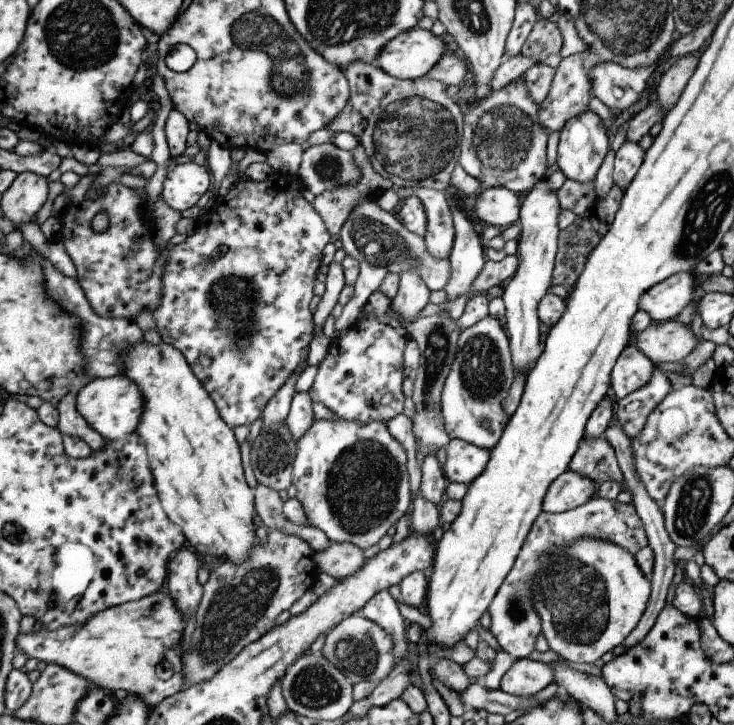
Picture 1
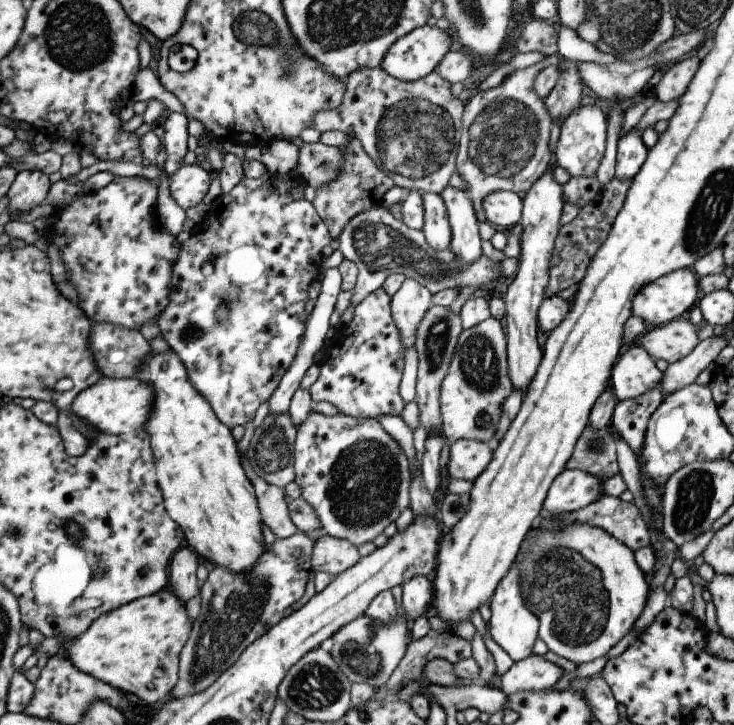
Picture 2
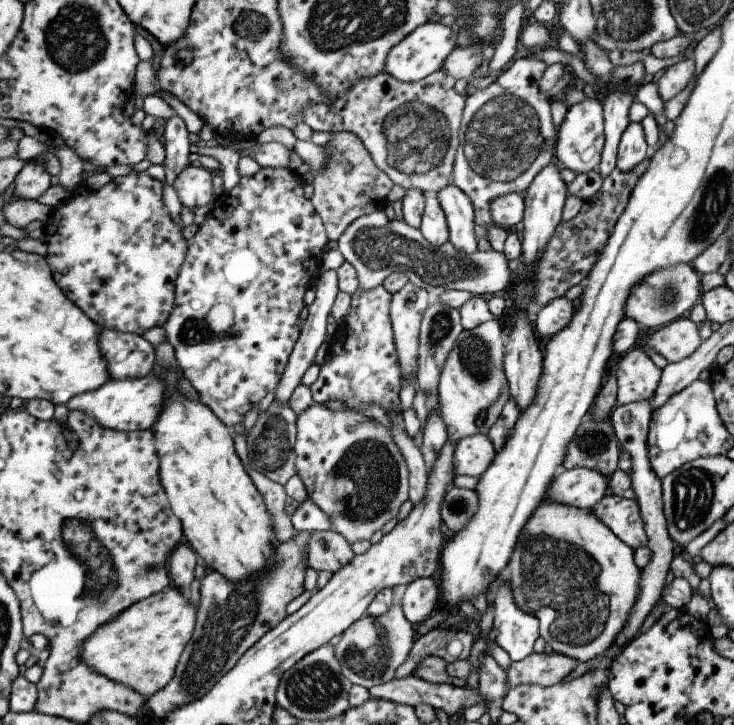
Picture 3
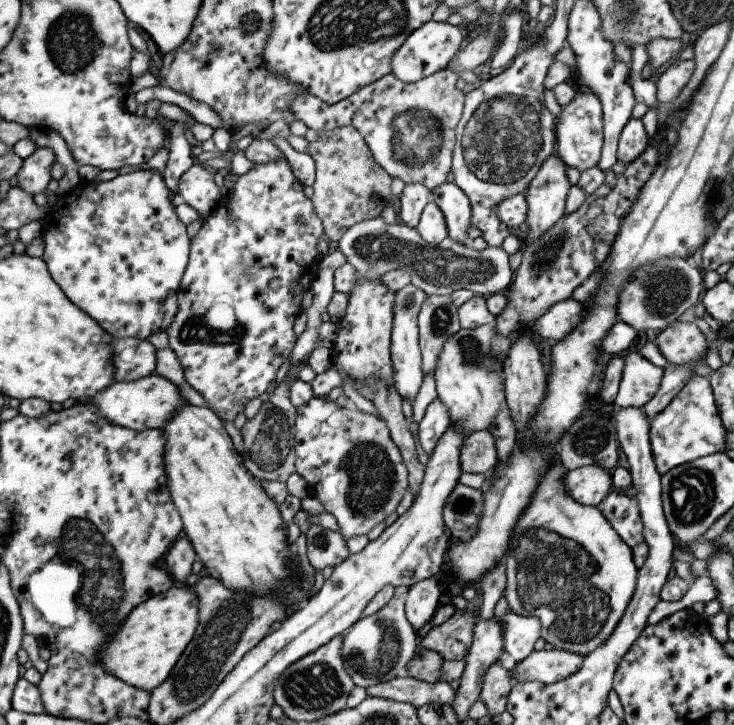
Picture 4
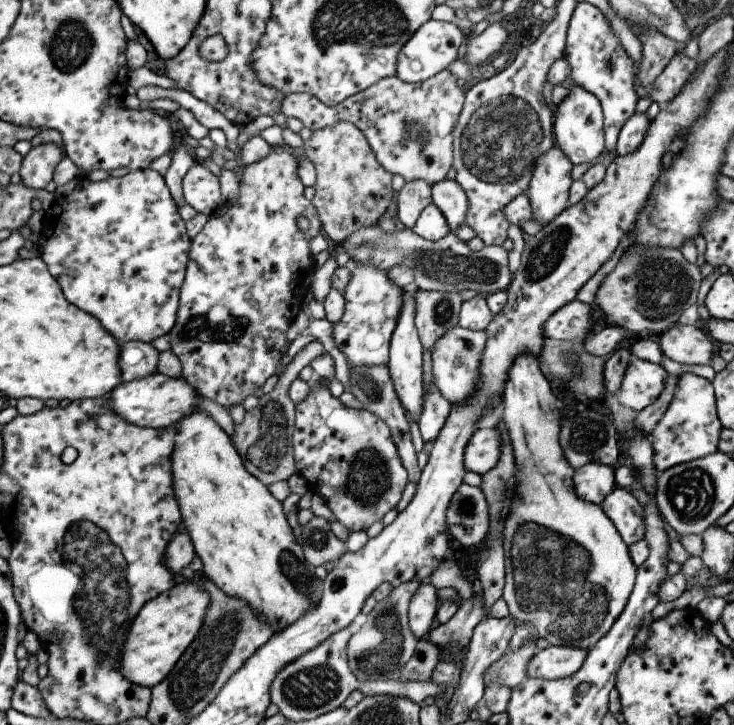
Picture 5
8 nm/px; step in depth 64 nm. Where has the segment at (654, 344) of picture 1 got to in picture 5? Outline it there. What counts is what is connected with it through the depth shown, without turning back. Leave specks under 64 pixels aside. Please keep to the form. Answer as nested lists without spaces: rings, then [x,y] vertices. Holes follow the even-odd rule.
[[[672,325],[656,338],[663,356],[679,364],[709,365],[711,340],[695,326]]]

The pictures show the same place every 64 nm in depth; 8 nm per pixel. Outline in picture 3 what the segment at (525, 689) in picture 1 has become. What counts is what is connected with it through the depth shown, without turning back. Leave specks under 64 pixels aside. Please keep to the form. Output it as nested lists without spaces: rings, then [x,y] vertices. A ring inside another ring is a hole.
[[[529,653],[520,661],[511,662],[506,670],[508,689],[522,684],[548,687],[560,683],[578,662],[559,653]]]

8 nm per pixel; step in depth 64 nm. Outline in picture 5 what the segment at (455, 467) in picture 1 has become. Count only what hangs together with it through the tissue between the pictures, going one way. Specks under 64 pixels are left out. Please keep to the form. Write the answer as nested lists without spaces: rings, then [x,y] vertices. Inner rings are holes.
[[[491,421],[480,425],[463,448],[464,471],[481,477],[493,469],[499,459],[499,442],[499,432],[495,430]]]

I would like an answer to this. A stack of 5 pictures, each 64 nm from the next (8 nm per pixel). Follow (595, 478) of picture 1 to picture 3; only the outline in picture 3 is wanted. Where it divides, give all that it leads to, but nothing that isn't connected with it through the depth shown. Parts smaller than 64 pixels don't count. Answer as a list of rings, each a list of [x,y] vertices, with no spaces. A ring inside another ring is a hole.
[[[584,414],[568,442],[560,469],[566,471],[583,467],[609,478],[617,469],[619,448],[608,418],[595,422],[591,416]]]

